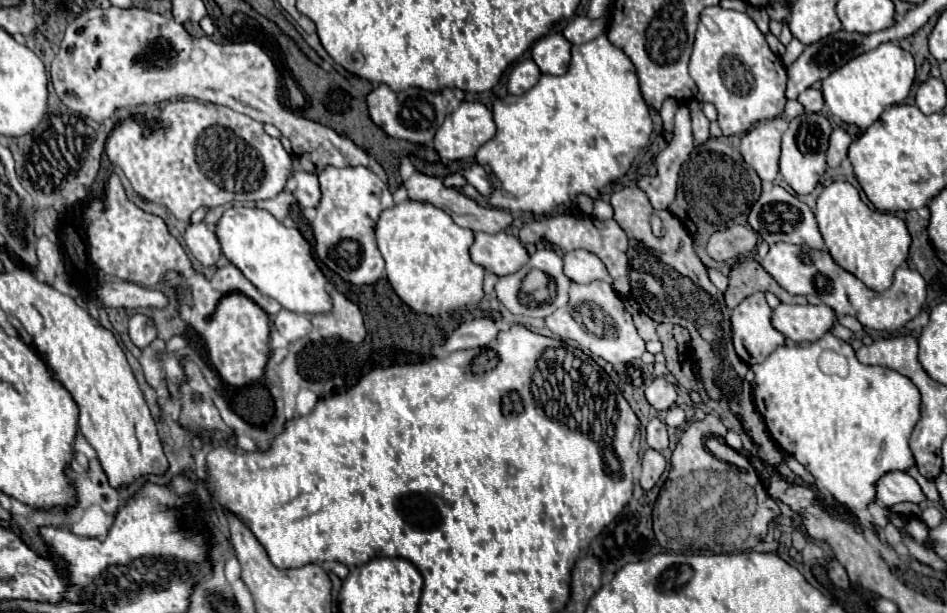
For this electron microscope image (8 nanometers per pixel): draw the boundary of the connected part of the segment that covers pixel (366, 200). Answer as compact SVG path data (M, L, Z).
M326 165L318 173L318 181L322 199L316 207L316 217L310 221L316 257L352 285L376 283L384 277L384 259L374 243L374 223L386 207L394 205L388 185L378 171L364 165L344 169Z

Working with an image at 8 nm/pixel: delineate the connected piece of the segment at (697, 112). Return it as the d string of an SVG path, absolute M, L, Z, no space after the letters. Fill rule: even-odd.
M690 101L690 111L692 111L692 133L696 143L706 143L710 139L710 121L704 117L700 103L698 101Z

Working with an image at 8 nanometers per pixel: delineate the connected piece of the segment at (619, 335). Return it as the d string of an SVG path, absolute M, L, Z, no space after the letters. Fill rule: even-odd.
M592 281L588 285L574 283L570 287L570 303L548 315L546 327L560 339L572 339L612 365L638 359L646 351L644 339L638 335L632 315L606 281Z

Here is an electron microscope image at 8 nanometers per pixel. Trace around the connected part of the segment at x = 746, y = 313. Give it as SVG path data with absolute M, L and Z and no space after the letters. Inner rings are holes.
M764 293L746 297L732 311L734 349L738 357L748 363L762 363L766 357L784 345L784 335L770 323L772 309L768 307Z

